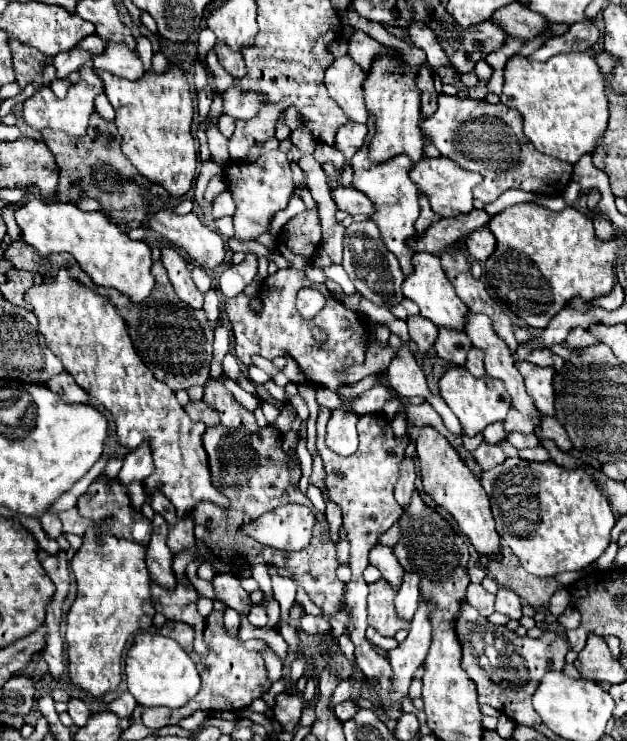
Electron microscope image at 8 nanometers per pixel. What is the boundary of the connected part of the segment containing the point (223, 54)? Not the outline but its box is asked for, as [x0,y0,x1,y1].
[215,42,245,78]

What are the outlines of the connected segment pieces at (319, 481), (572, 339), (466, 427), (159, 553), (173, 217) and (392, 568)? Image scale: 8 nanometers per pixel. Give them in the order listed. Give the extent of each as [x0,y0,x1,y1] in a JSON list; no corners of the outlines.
[[309,456,325,490],[565,328,597,350],[439,366,511,436],[147,514,175,590],[149,208,225,270],[369,544,403,590]]

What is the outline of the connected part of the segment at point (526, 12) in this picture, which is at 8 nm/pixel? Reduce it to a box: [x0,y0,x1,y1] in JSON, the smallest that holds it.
[489,2,549,38]

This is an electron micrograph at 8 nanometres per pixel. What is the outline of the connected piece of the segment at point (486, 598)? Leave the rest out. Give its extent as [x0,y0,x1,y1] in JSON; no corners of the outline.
[467,584,495,618]

